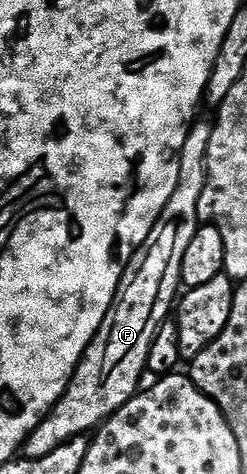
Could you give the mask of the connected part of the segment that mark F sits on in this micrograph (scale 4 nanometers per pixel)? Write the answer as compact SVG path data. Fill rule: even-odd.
M194 121L183 144L179 184L175 184L175 192L171 200L167 200L167 208L163 208L155 228L129 262L117 289L113 307L107 312L99 332L93 337L93 343L77 365L77 371L73 373L73 379L65 389L65 395L55 403L26 440L24 457L42 458L55 452L55 448L59 448L64 442L96 431L102 422L107 421L138 393L142 385L141 377L146 377L147 374L147 356L151 352L157 330L170 317L178 301L179 291L182 289L183 252L187 252L187 244L191 244L191 236L195 236L199 225L197 209L199 196L203 196L207 180L207 148L213 131L208 121L201 121Z

